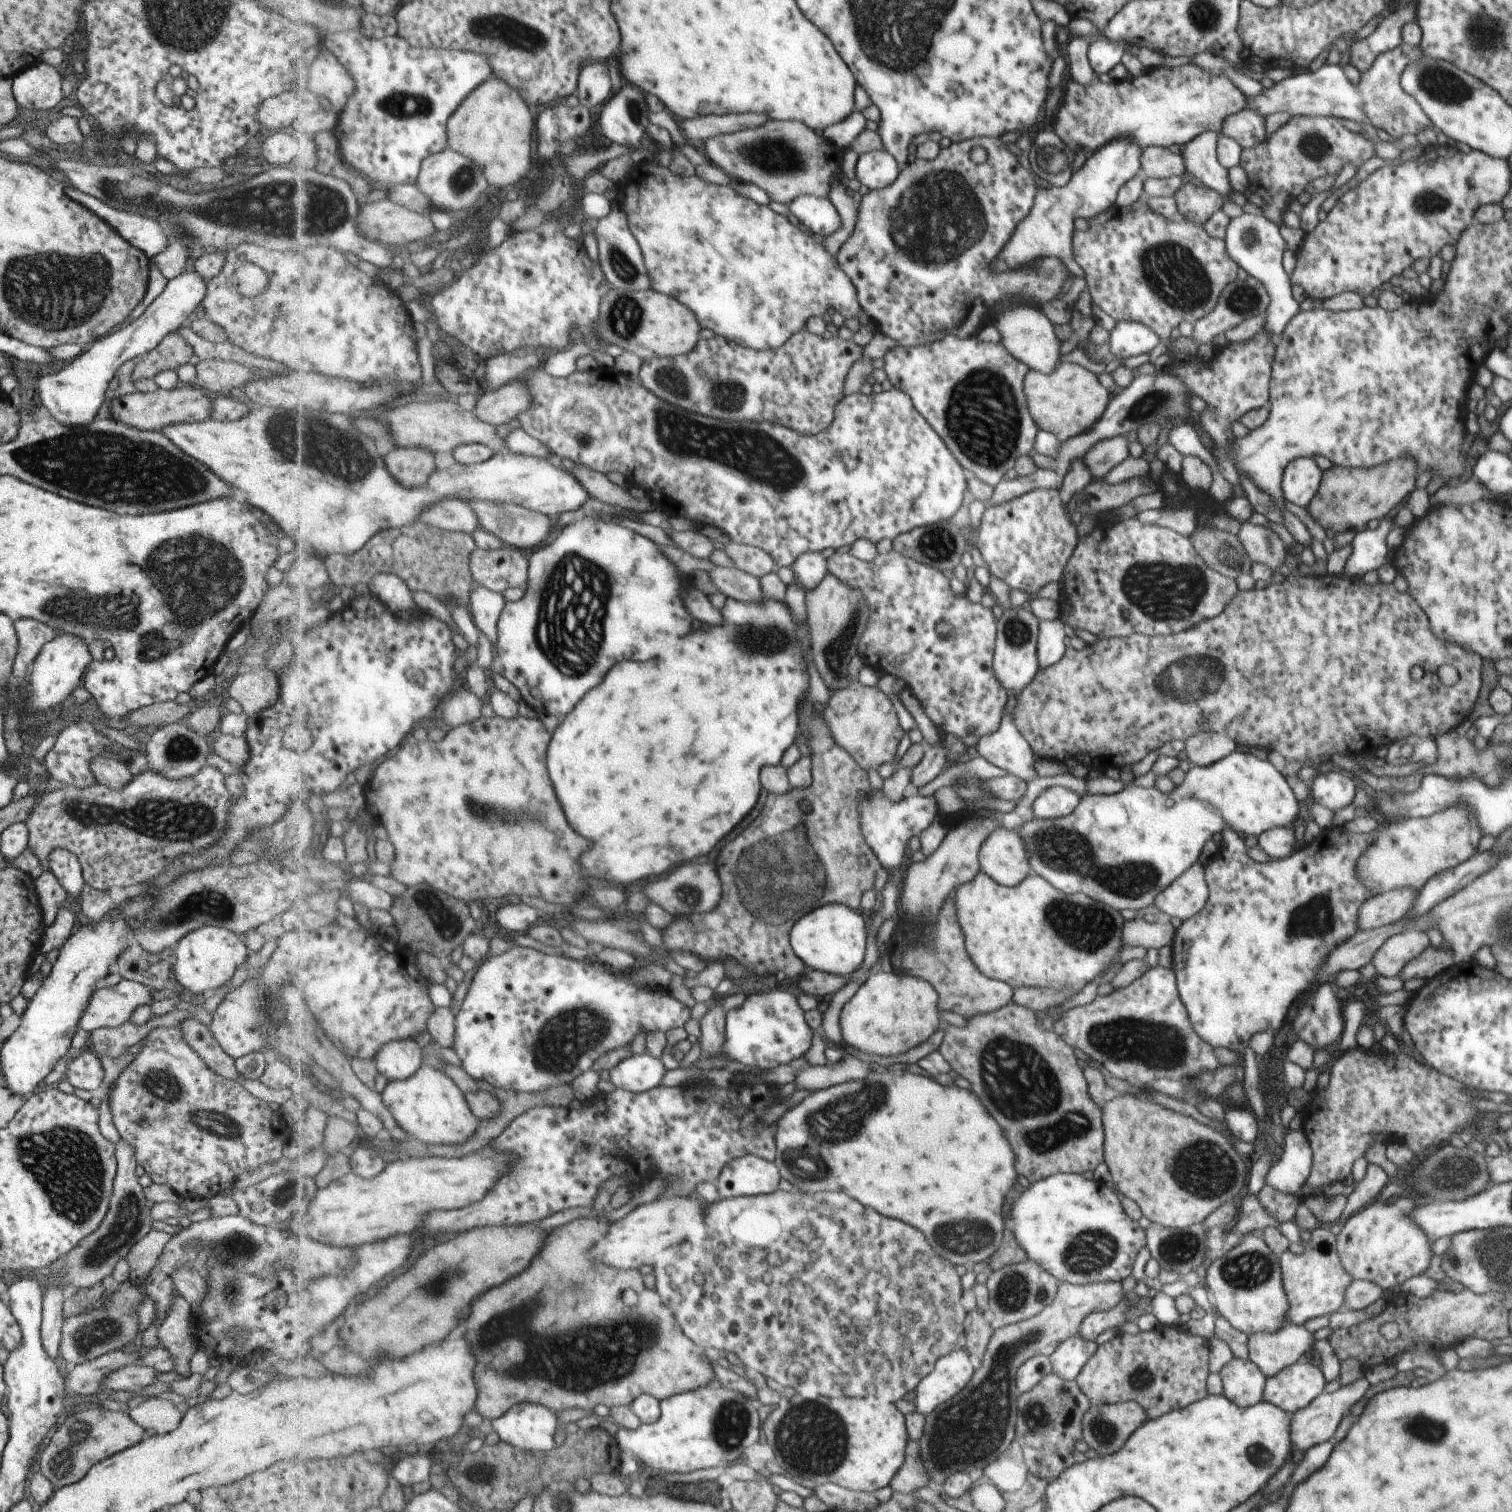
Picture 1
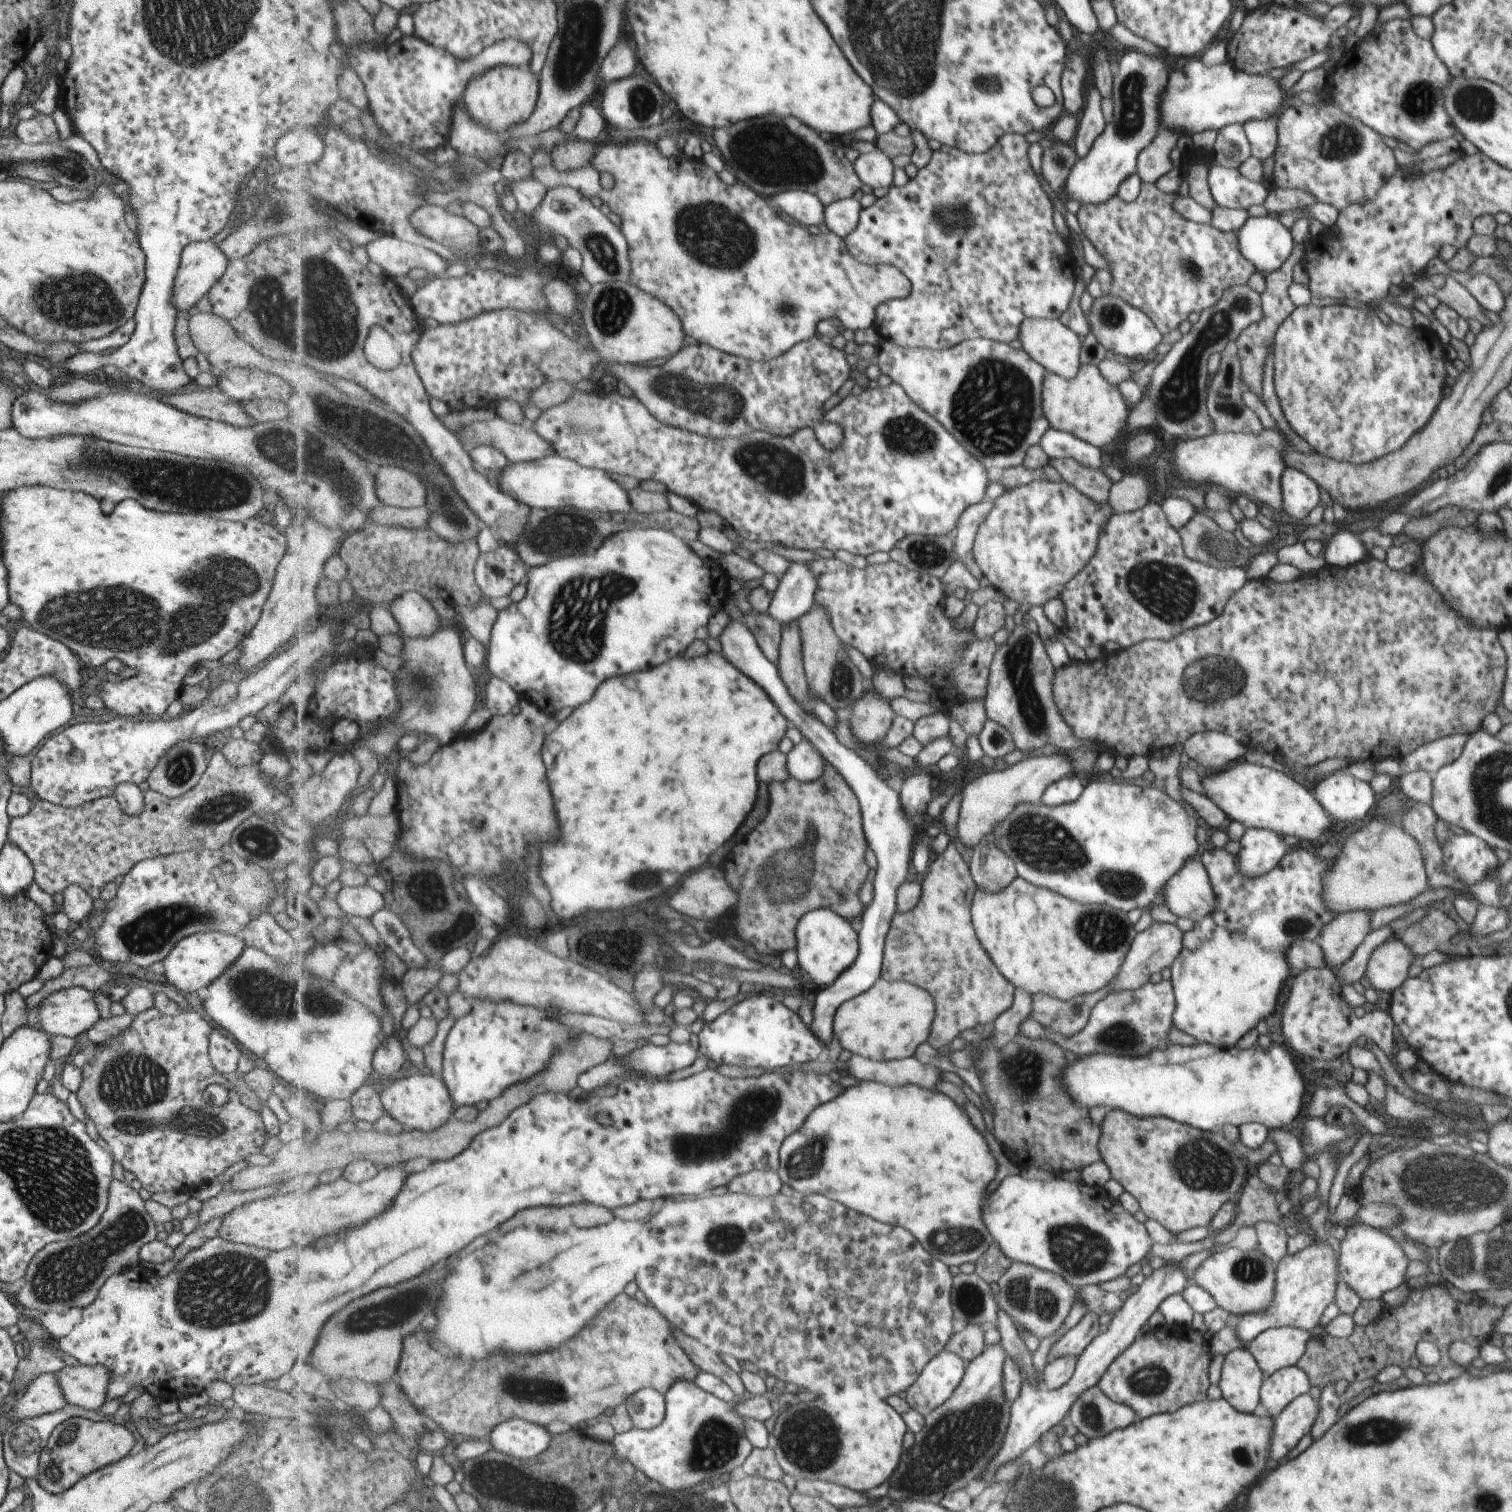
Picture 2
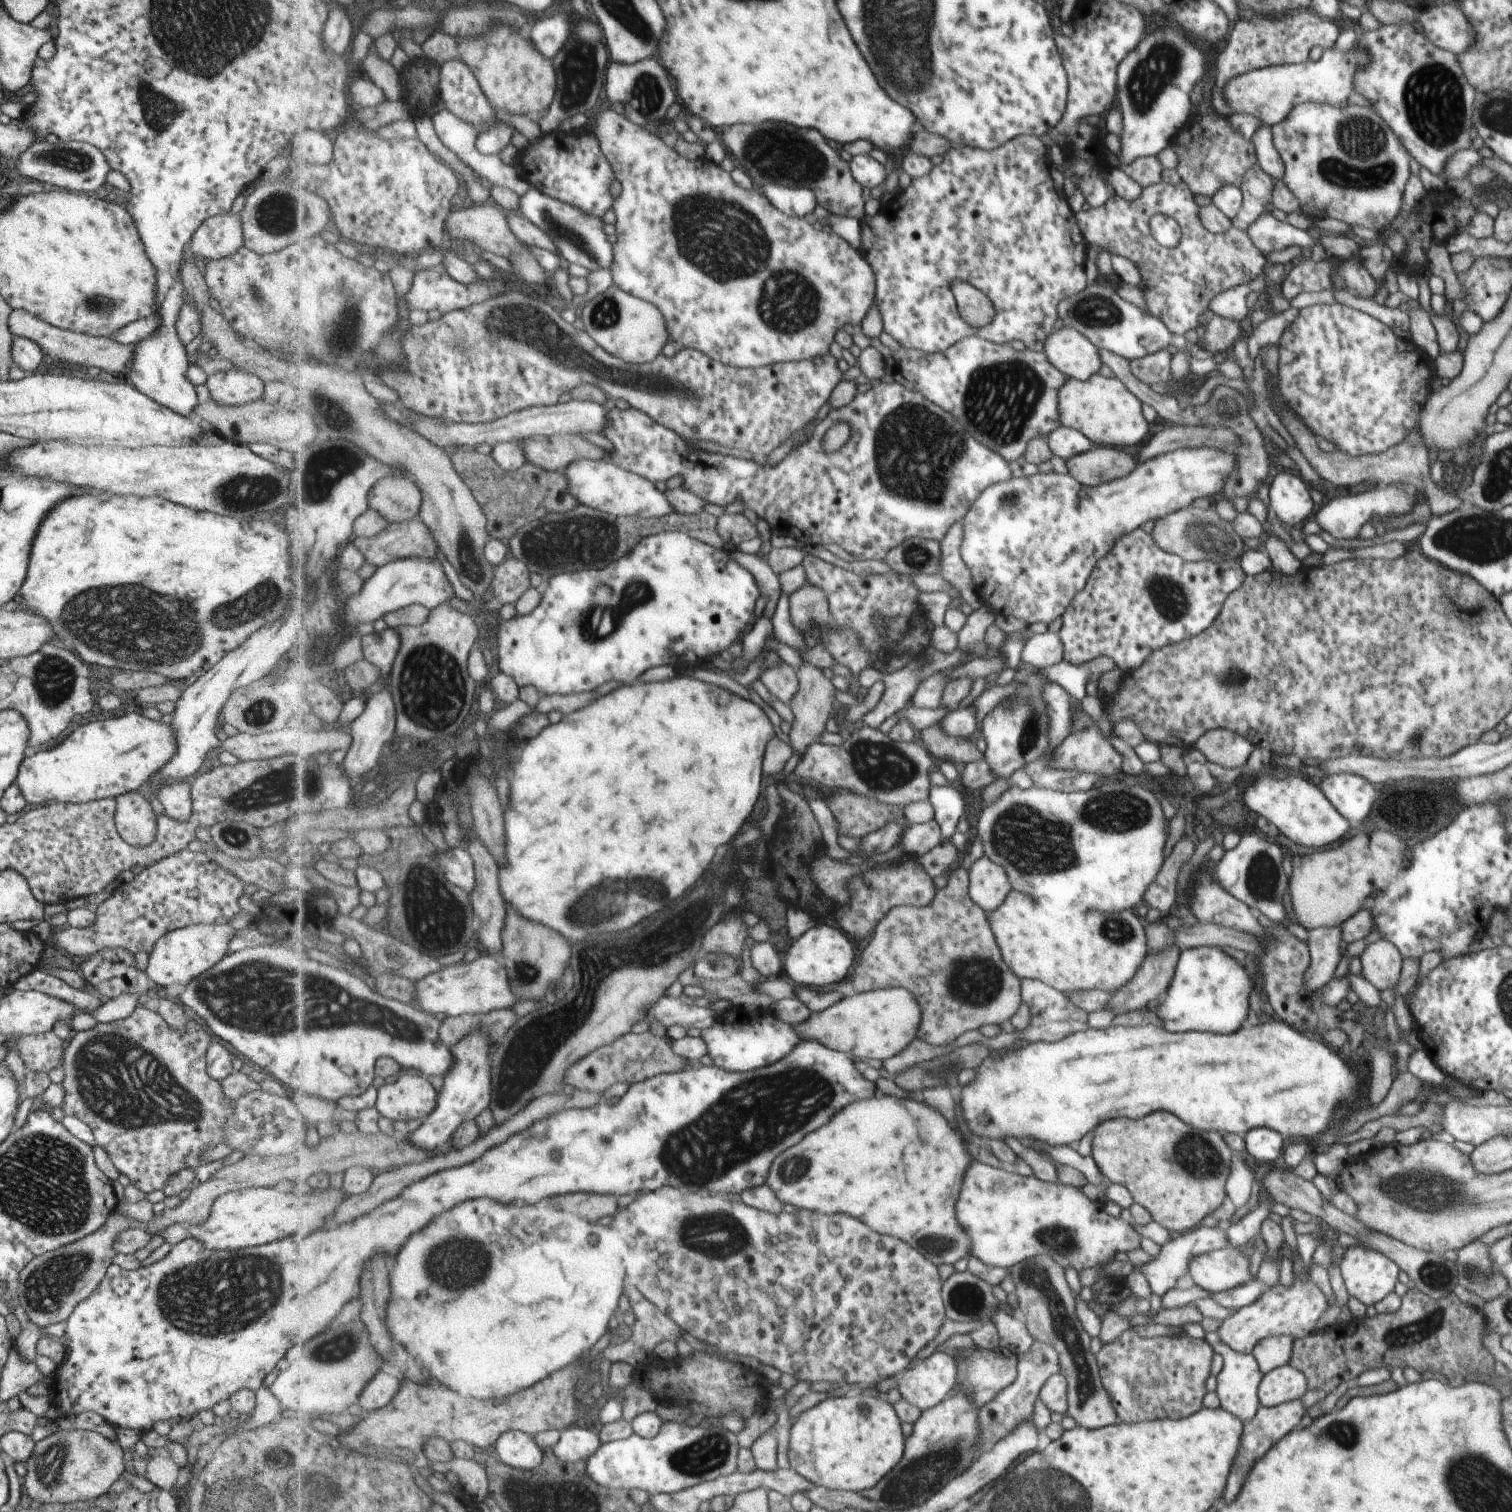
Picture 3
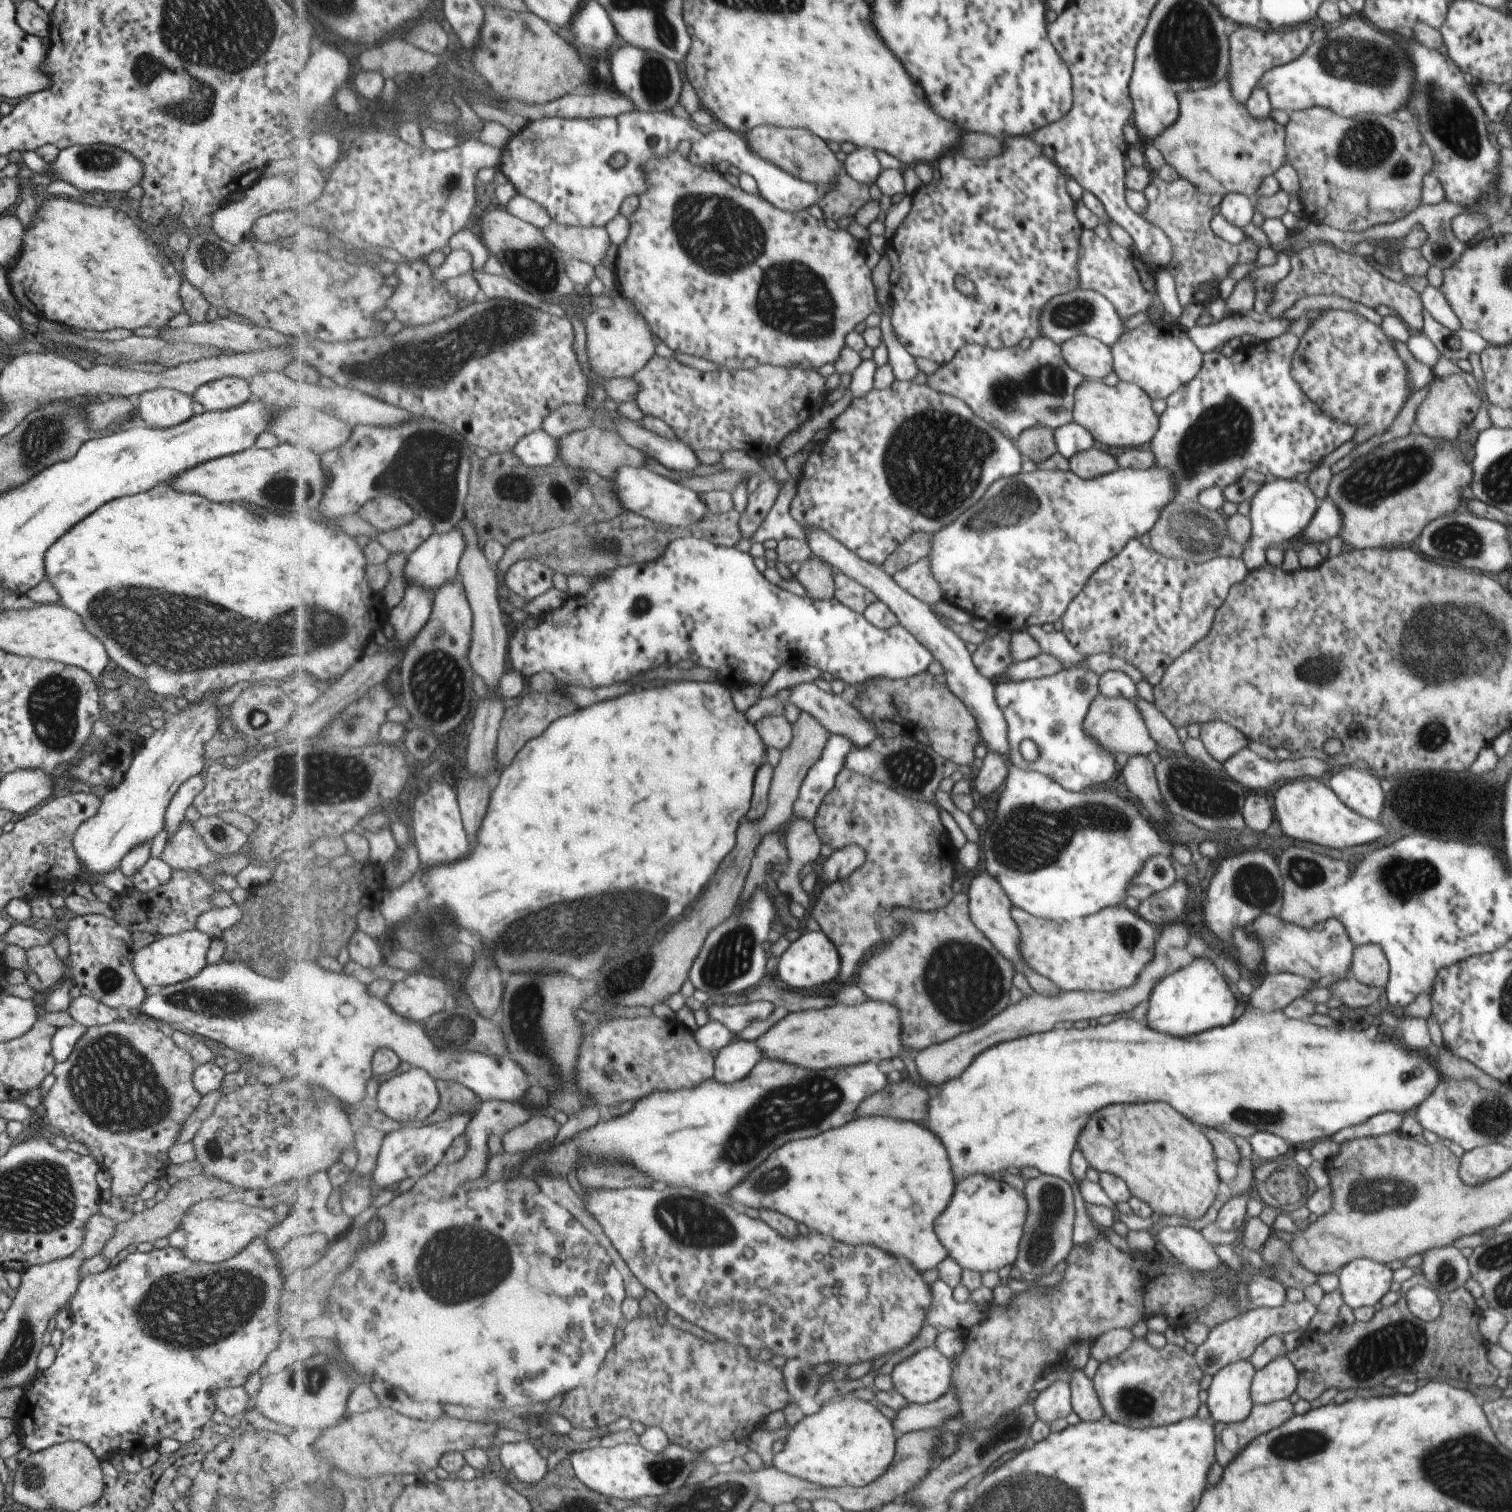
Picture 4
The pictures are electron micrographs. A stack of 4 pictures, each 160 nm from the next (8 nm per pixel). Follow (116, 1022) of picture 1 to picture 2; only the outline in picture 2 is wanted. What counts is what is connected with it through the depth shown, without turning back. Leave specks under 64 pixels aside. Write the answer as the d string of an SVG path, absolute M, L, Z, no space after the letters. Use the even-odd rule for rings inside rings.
M83 987L52 993L39 1004L37 1025L50 1036L75 1037L100 1018L94 992Z

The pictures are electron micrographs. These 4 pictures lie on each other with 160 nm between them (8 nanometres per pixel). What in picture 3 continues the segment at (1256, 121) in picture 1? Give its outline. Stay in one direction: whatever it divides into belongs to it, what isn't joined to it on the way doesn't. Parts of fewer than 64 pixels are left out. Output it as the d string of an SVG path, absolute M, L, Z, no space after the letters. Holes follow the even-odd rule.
M1261 125L1254 130L1252 138L1255 142L1257 166L1273 180L1279 181L1282 175L1283 163L1272 143L1269 125Z

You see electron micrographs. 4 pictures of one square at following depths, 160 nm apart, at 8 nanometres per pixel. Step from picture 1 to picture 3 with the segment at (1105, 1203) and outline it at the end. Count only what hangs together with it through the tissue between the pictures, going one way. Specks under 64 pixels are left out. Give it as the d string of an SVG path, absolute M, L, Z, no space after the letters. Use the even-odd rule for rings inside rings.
M971 1164L971 1170L967 1172L967 1186L963 1186L963 1198L959 1198L959 1206L957 1209L959 1224L963 1227L963 1230L969 1235L971 1244L969 1255L975 1255L979 1261L992 1267L1001 1267L1007 1269L1017 1264L1019 1261L1025 1261L1031 1257L1037 1255L1047 1255L1060 1267L1073 1268L1078 1274L1083 1272L1083 1268L1098 1268L1103 1267L1105 1260L1111 1256L1111 1254L1117 1254L1117 1252L1133 1252L1141 1245L1141 1236L1135 1231L1135 1228L1131 1223L1123 1222L1120 1217L1114 1218L1103 1212L1103 1205L1101 1201L1093 1201L1087 1198L1079 1187L1072 1187L1070 1185L1062 1185L1061 1183L1054 1183L1048 1181L1041 1181L1034 1175L1024 1177L1017 1173L1007 1173L1001 1169L991 1168L985 1164Z

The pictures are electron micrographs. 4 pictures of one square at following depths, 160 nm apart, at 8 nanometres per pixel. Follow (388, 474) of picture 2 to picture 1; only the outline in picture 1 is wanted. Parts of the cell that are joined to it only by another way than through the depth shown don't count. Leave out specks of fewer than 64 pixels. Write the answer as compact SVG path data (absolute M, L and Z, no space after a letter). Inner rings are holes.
M397 447L385 455L391 474L403 485L417 487L426 485L435 468L435 453L427 447Z

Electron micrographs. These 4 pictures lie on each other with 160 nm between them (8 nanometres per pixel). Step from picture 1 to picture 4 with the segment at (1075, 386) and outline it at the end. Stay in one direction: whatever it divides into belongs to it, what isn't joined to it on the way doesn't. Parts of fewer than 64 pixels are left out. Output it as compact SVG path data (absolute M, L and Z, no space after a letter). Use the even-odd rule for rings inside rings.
M1083 380L1074 394L1073 422L1085 427L1094 441L1121 449L1143 447L1159 429L1159 417L1151 408L1151 398L1137 385L1123 381L1107 386L1102 381Z

